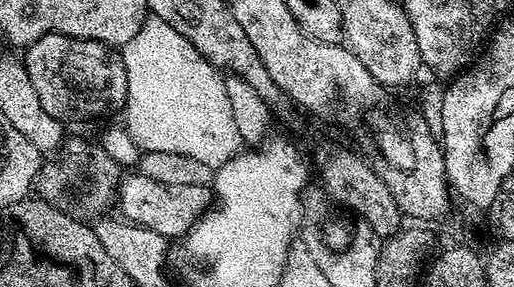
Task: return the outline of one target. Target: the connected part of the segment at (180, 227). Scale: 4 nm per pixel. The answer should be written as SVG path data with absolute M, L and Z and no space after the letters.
M137 172L127 173L119 181L117 189L117 208L123 219L135 226L152 228L152 232L160 232L160 236L167 240L185 236L211 205L212 190L209 185L165 186Z

